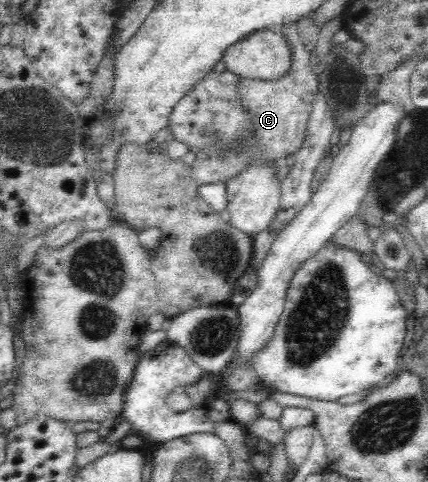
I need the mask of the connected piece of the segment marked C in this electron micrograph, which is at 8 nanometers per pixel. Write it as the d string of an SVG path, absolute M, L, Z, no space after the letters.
M285 25L281 30L290 39L293 46L293 65L287 75L276 80L265 81L240 77L235 84L236 102L244 117L246 117L246 144L231 140L223 142L223 138L213 132L212 136L197 151L191 163L193 179L201 184L231 181L239 177L245 169L258 163L271 165L283 162L285 157L291 157L301 149L310 114L313 111L313 101L317 99L318 74L311 67L311 54L303 47L293 25Z

